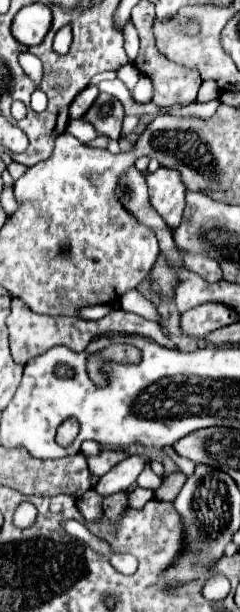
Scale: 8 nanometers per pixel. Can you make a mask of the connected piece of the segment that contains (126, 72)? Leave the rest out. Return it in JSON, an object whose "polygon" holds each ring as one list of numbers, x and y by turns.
{"polygon":[[124,65,124,67,120,67,116,73,118,73,118,79,122,79,130,91,134,89,134,85,136,85,138,79,140,79,140,73,138,73,136,67,132,67,132,65]]}

